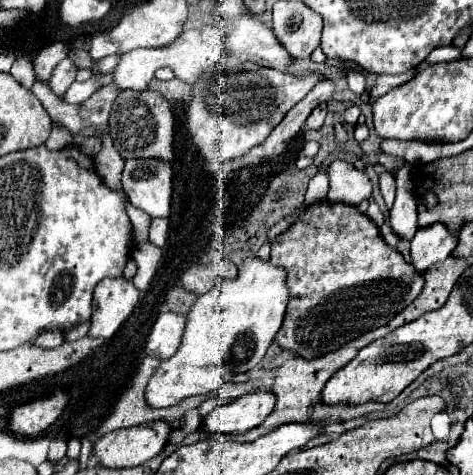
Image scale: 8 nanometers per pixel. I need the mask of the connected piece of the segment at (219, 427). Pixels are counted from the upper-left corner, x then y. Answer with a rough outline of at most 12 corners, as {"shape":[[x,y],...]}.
{"shape":[[251,391],[213,409],[211,433],[245,433],[275,407],[271,391]]}

